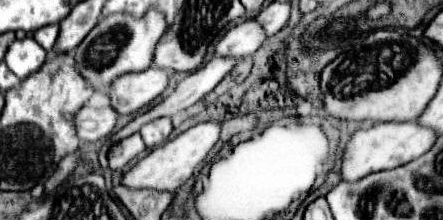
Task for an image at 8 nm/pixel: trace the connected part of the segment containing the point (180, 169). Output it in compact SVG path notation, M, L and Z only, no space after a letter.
M201 122L193 128L189 128L187 132L179 134L175 140L169 140L163 146L151 150L129 172L123 174L121 184L125 188L151 188L151 190L159 190L159 192L175 192L187 178L193 176L195 166L203 162L207 152L215 146L217 138L219 138L219 124Z

